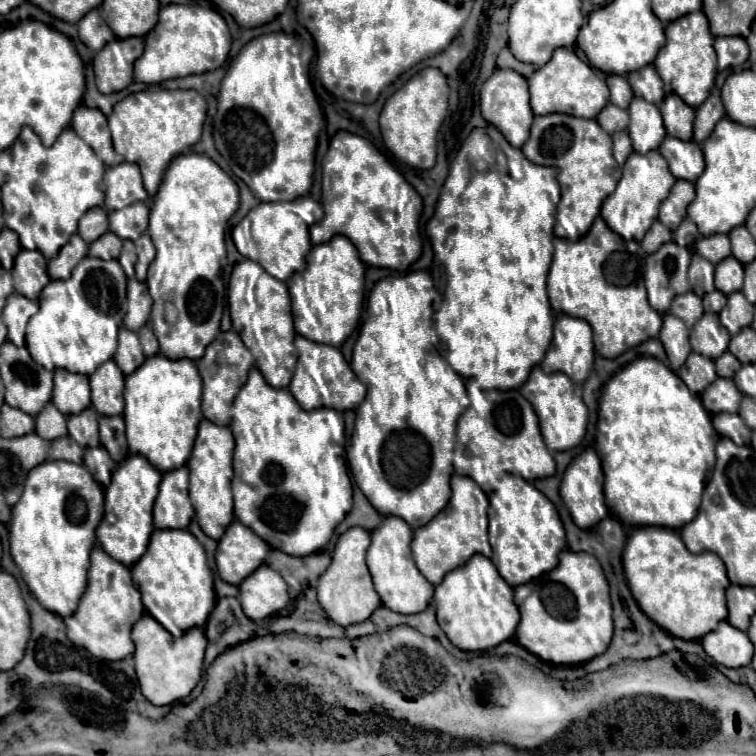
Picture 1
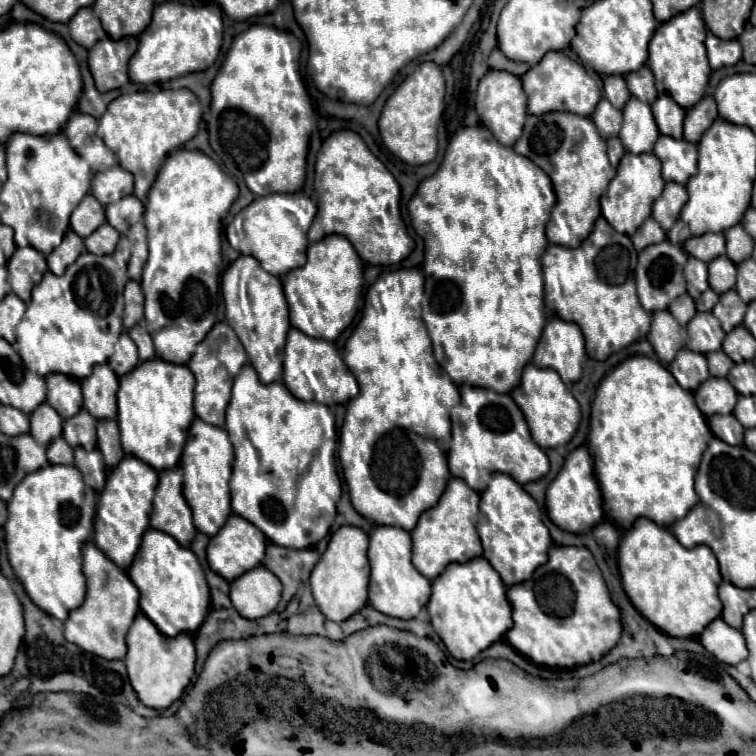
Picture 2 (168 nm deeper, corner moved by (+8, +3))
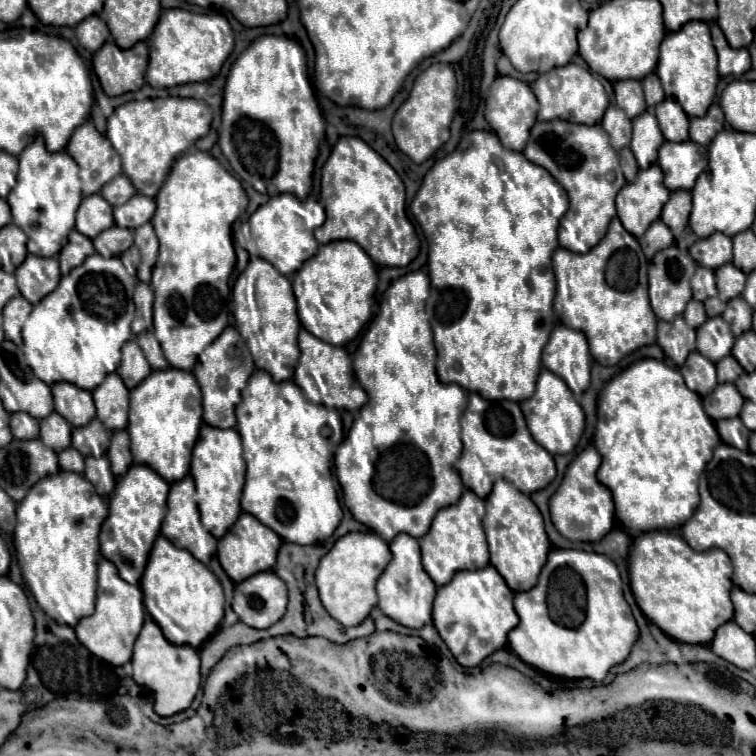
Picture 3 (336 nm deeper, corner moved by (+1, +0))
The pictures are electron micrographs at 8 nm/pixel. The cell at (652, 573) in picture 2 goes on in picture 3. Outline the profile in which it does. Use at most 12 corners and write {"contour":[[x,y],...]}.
{"contour":[[667,530],[633,542],[643,614],[709,644],[733,618],[731,560]]}

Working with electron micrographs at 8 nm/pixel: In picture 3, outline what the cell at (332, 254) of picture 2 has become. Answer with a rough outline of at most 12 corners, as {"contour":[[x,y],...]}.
{"contour":[[351,240],[293,276],[303,328],[335,346],[371,316],[377,266]]}

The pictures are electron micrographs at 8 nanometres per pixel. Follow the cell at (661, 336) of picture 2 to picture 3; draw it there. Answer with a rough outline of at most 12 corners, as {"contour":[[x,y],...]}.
{"contour":[[681,316],[659,322],[657,344],[677,366],[695,350]]}

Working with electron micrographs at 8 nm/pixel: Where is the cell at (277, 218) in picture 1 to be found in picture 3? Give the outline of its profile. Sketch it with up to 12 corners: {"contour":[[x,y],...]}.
{"contour":[[277,194],[235,233],[250,255],[293,274],[318,250],[314,198]]}

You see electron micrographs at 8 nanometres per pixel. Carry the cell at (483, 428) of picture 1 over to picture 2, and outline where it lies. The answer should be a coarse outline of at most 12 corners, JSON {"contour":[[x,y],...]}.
{"contour":[[460,385],[448,465],[474,491],[482,473],[518,483],[548,455],[514,399]]}

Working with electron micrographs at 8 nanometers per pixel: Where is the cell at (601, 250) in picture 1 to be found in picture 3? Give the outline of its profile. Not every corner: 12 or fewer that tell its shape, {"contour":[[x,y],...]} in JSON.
{"contour":[[639,242],[557,248],[555,312],[615,366],[655,342]]}

